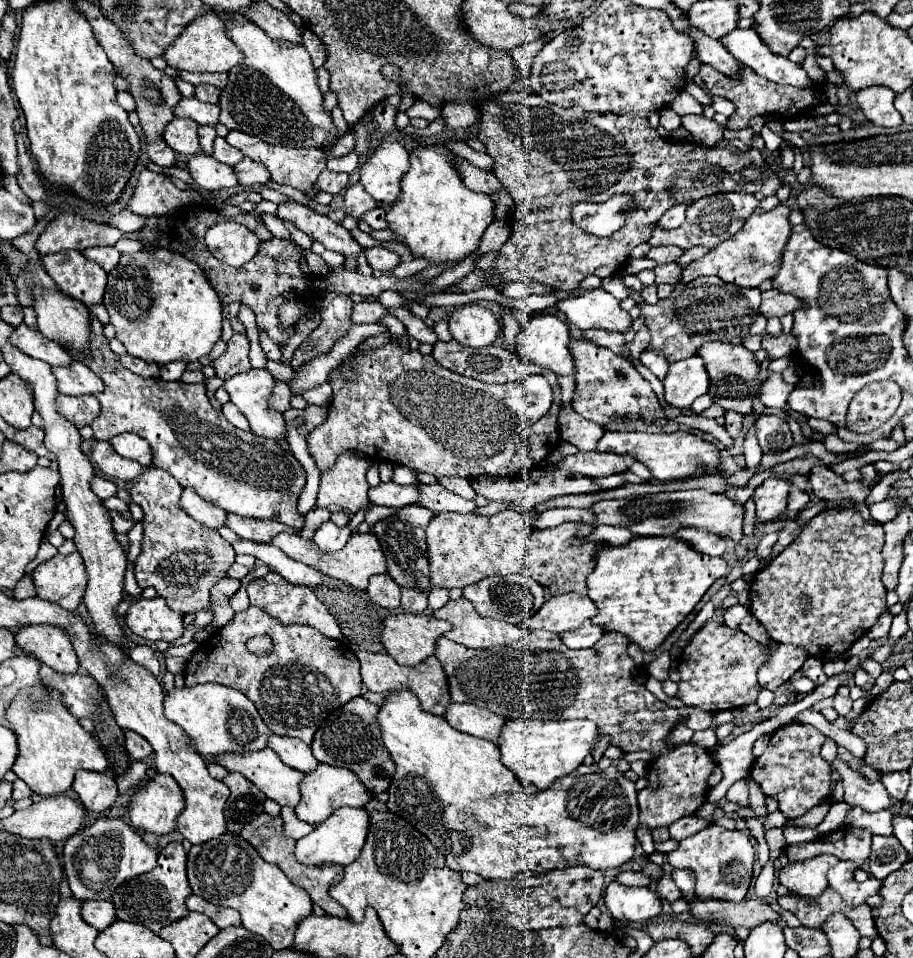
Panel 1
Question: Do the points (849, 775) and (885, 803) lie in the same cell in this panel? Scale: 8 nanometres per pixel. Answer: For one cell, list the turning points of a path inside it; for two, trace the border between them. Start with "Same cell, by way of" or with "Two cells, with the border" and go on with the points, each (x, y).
Same cell, by way of (876, 794)

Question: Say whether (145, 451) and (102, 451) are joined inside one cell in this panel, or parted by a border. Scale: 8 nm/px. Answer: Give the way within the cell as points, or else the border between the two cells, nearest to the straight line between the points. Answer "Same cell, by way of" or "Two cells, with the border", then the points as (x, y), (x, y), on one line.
Two cells, with the border (109, 441), (109, 444), (113, 446), (117, 454), (133, 459), (145, 467), (145, 471), (135, 480)

